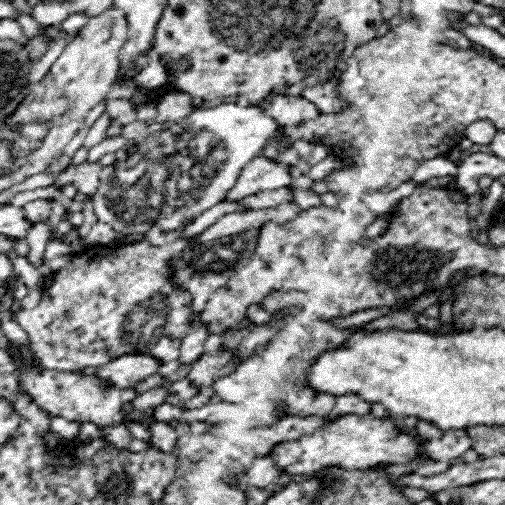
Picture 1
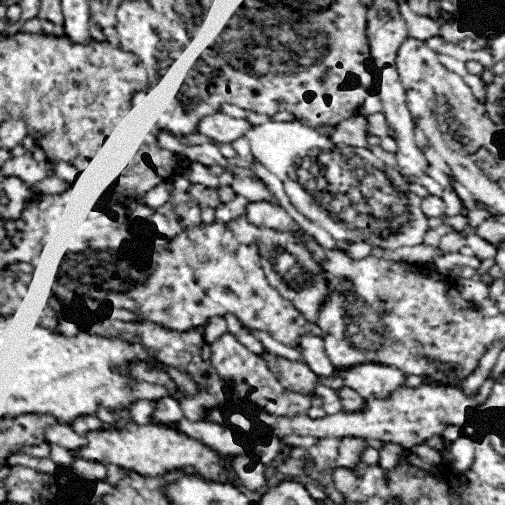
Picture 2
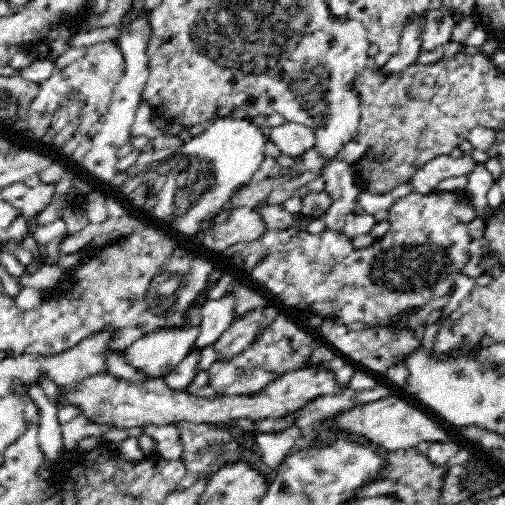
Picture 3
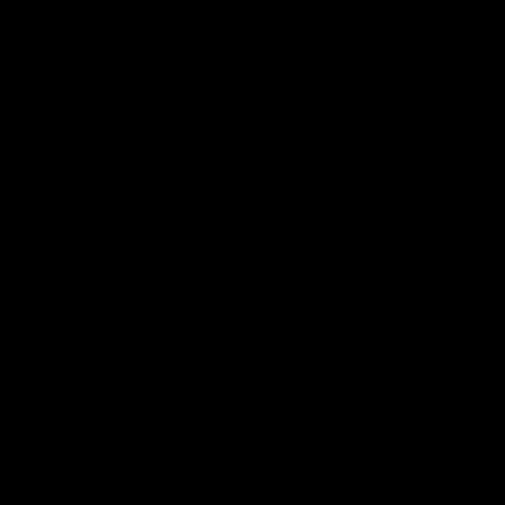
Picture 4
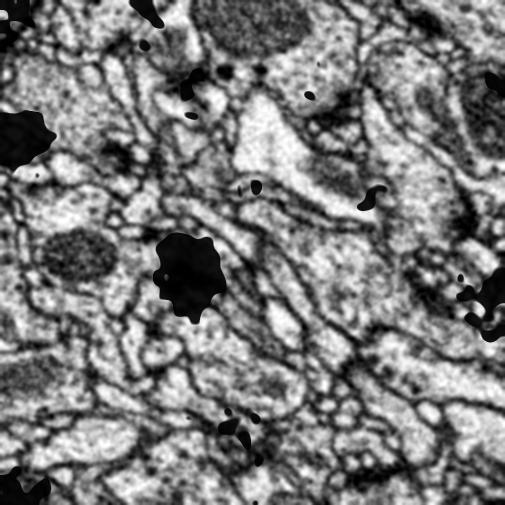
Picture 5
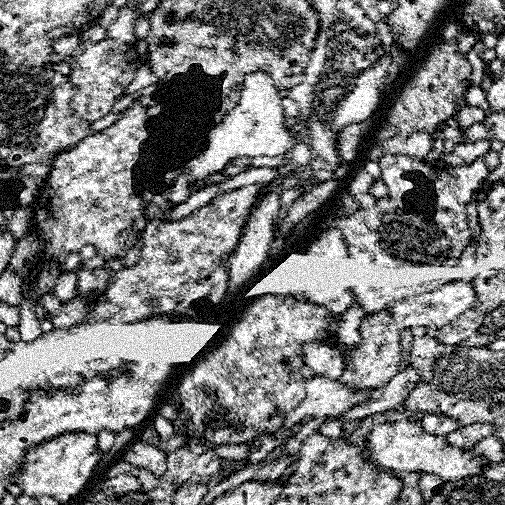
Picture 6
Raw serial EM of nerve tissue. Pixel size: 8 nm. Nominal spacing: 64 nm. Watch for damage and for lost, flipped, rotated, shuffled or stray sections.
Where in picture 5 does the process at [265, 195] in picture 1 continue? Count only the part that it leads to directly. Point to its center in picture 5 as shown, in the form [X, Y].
[356, 290]

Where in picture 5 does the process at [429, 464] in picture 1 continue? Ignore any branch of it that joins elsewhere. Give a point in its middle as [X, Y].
[65, 476]

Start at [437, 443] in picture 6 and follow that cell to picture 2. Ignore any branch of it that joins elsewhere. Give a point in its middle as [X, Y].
[144, 450]

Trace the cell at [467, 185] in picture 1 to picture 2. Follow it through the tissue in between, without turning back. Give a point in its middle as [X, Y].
[31, 173]

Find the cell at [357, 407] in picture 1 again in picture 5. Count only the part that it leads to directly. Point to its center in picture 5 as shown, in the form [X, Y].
[105, 355]

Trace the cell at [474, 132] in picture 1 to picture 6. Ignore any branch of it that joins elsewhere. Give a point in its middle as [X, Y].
[469, 116]

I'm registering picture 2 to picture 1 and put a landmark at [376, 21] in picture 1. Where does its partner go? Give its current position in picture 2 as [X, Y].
[120, 24]

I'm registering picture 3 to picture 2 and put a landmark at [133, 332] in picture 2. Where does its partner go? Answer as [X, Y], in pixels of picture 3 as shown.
[378, 332]

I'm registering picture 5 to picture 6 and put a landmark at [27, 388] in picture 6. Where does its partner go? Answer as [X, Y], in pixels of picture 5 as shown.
[494, 360]

